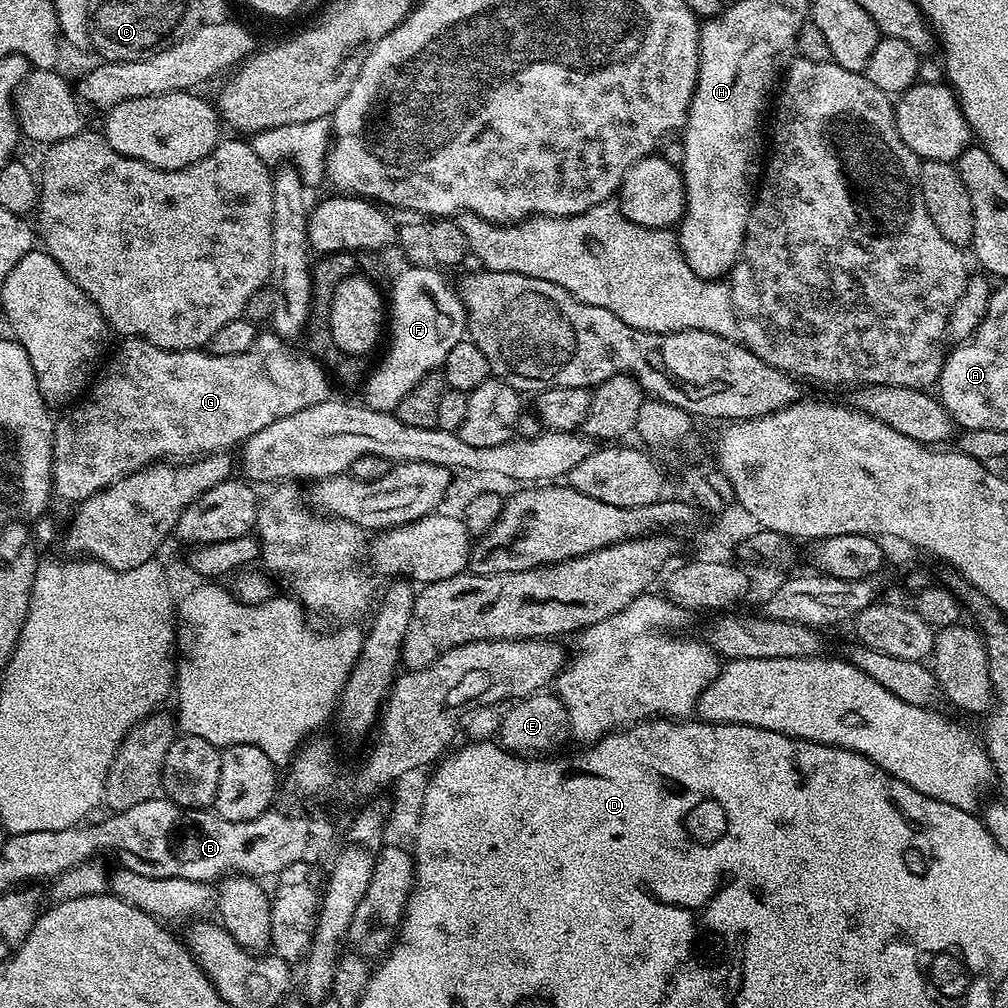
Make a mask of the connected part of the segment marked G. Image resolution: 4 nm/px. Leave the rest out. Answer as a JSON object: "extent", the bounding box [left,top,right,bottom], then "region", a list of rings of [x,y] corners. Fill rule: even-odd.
{"extent":[52,330,330,502],"region":[[[271,330],[261,331],[259,335],[257,335],[256,341],[252,344],[252,348],[250,350],[246,350],[242,354],[230,354],[229,356],[215,356],[213,352],[209,352],[207,350],[197,350],[195,348],[187,348],[186,350],[182,350],[181,352],[175,352],[174,350],[166,350],[165,348],[159,348],[158,346],[154,346],[150,342],[146,342],[145,340],[137,340],[135,338],[128,338],[123,341],[124,344],[120,349],[116,352],[116,357],[112,360],[112,365],[108,368],[108,376],[104,376],[100,381],[97,379],[95,383],[91,385],[90,391],[87,393],[86,398],[81,399],[79,402],[73,403],[71,407],[67,409],[64,413],[65,416],[55,421],[53,430],[52,430],[52,487],[54,489],[55,495],[57,497],[60,496],[64,500],[73,500],[73,502],[79,502],[81,500],[89,500],[90,497],[94,495],[95,492],[102,491],[103,488],[109,488],[109,486],[114,483],[115,480],[121,480],[124,476],[128,476],[131,472],[137,472],[139,468],[146,468],[149,464],[154,464],[160,461],[164,462],[187,462],[189,460],[194,460],[202,456],[210,456],[213,452],[228,452],[232,450],[232,447],[243,445],[245,440],[249,440],[254,434],[258,434],[258,430],[266,430],[266,426],[270,426],[270,422],[278,422],[278,418],[286,418],[290,414],[298,414],[298,410],[306,410],[306,406],[314,406],[318,402],[322,402],[323,400],[329,399],[330,392],[328,392],[328,380],[330,384],[330,376],[326,371],[323,364],[320,363],[319,360],[314,356],[309,356],[307,351],[300,350],[300,352],[295,352],[292,349],[293,345],[289,343],[289,341],[284,340],[280,336],[277,336],[275,332]]]}

